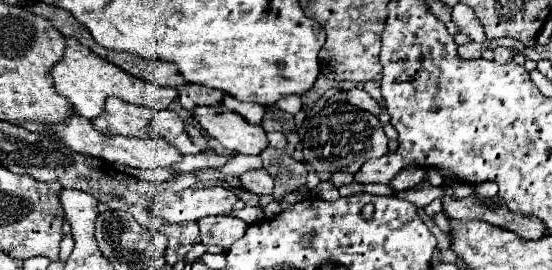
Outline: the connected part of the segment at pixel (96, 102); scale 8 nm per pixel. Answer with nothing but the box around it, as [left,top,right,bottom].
[50,38,178,120]

